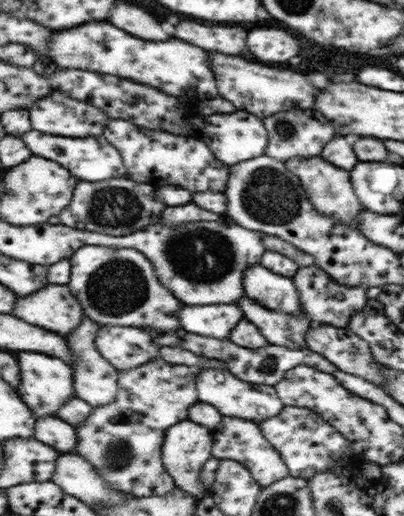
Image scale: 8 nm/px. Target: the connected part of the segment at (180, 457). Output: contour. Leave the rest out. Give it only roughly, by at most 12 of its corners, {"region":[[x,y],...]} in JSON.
{"region":[[191,419],[165,432],[162,462],[174,483],[195,498],[213,457],[212,429]]}

